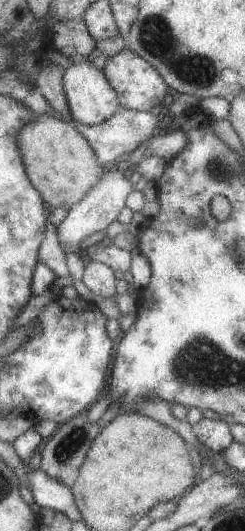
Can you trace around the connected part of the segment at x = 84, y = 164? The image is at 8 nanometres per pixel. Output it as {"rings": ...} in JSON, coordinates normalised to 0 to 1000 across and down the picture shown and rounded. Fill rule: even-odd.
{"rings":[[[196,213],[147,215],[139,228],[106,232],[82,243],[65,266],[90,288],[106,330],[139,356],[171,369],[192,392],[294,394],[351,371],[351,363],[400,345],[408,330],[424,326],[424,311],[392,299],[367,269],[294,228],[269,232]]]}

